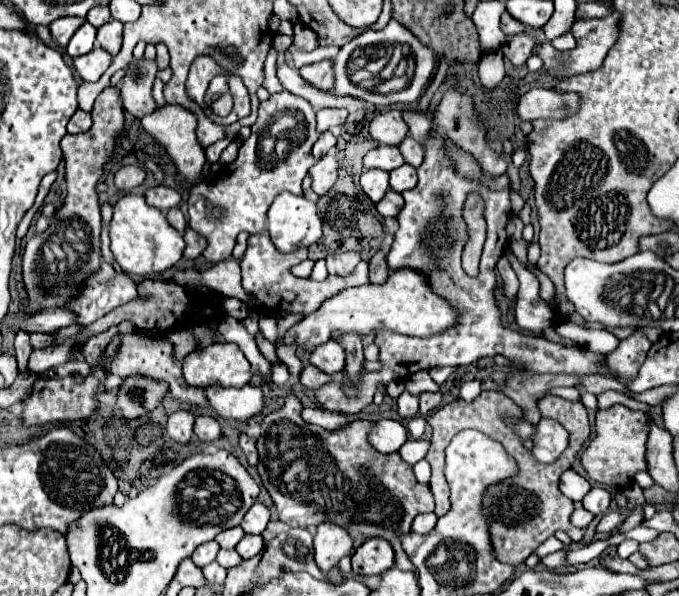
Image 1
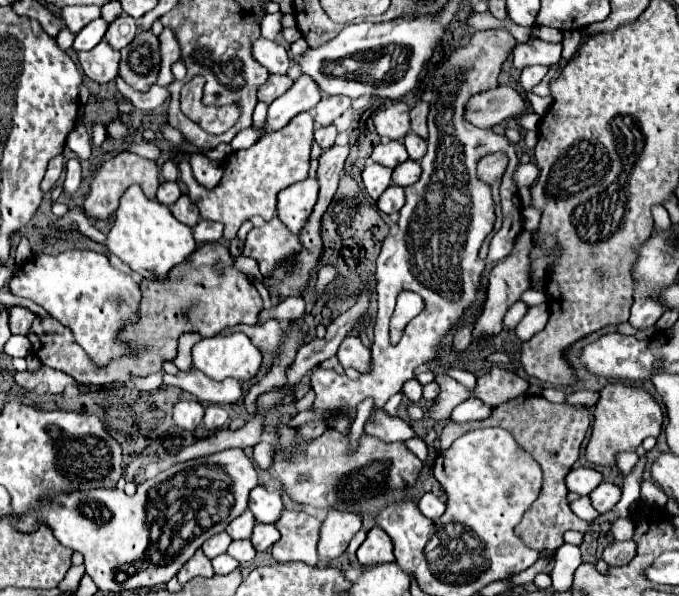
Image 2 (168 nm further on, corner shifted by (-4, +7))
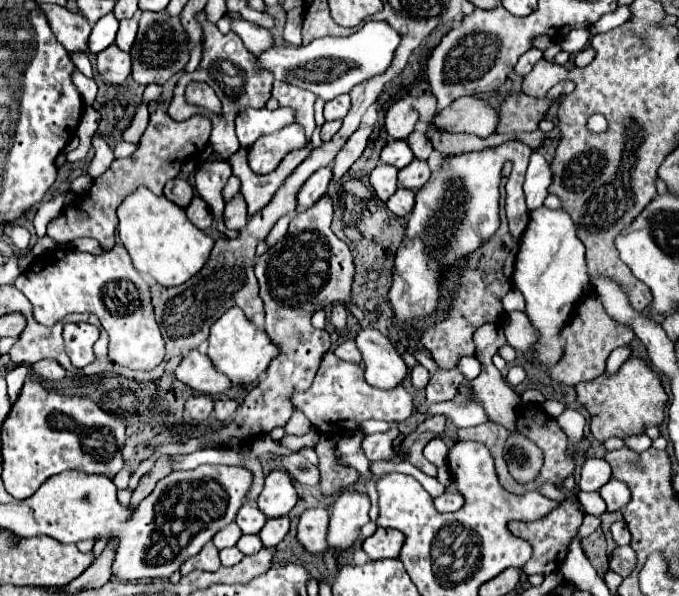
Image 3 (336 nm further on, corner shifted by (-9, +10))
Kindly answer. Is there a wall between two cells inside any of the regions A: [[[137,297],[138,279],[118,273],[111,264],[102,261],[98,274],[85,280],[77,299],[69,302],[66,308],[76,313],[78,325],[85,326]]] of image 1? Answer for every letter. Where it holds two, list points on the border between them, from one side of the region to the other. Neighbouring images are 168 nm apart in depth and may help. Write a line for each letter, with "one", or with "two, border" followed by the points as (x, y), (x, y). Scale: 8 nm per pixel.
A: one

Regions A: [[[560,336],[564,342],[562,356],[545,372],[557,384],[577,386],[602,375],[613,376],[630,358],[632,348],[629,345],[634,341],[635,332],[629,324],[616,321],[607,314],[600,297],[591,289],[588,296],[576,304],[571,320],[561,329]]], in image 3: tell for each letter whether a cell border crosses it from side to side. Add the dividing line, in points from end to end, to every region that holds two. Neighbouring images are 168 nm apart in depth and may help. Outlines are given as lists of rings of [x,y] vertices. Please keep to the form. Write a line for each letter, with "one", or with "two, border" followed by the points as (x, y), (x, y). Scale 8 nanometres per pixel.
A: two, border (628, 345), (618, 346), (606, 357), (603, 374)

